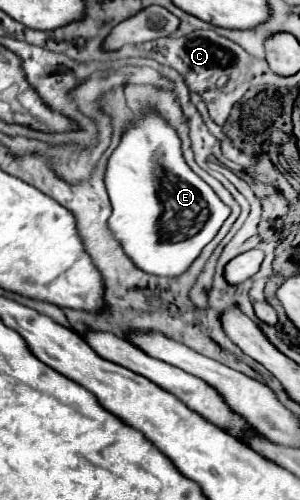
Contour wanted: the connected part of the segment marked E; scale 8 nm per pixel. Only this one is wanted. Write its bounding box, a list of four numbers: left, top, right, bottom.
[105,106,231,276]

